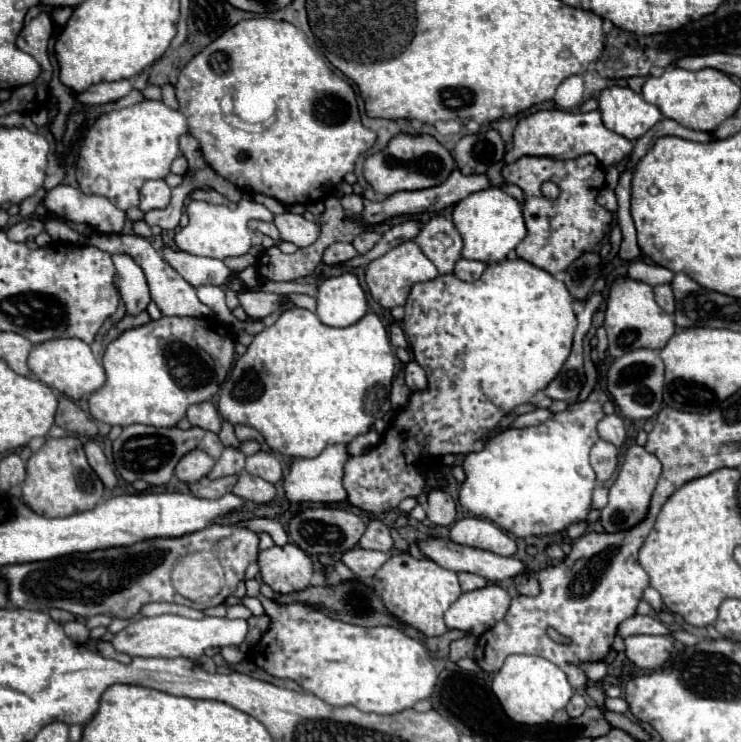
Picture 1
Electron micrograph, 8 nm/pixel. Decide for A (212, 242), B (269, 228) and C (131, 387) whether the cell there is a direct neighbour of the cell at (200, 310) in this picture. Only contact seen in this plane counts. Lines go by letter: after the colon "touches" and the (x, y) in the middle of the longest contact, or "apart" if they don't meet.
A: apart
B: apart
C: touches (188, 316)

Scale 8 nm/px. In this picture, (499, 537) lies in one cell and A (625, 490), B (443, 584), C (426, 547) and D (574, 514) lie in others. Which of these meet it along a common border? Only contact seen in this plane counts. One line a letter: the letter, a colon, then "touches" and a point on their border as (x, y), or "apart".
A: apart
B: apart
C: touches (478, 547)
D: touches (493, 522)

